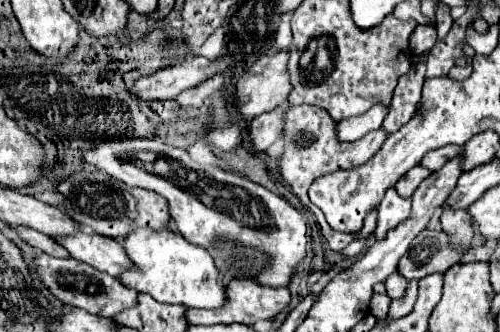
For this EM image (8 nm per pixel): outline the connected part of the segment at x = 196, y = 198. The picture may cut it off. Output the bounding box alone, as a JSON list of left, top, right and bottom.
[82,137,306,287]

